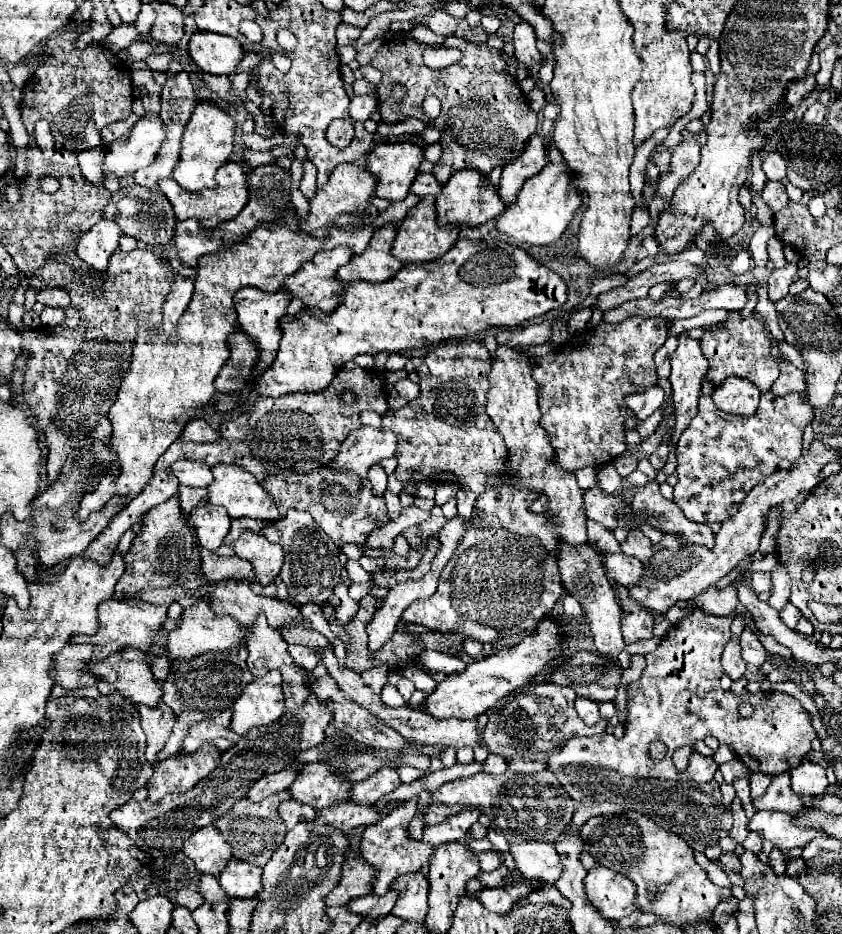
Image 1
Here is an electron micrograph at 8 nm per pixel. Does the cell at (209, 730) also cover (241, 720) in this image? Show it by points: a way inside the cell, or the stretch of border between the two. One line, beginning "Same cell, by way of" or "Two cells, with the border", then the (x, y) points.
Two cells, with the border (232, 711), (233, 715), (231, 718), (230, 727), (231, 730), (238, 737)

